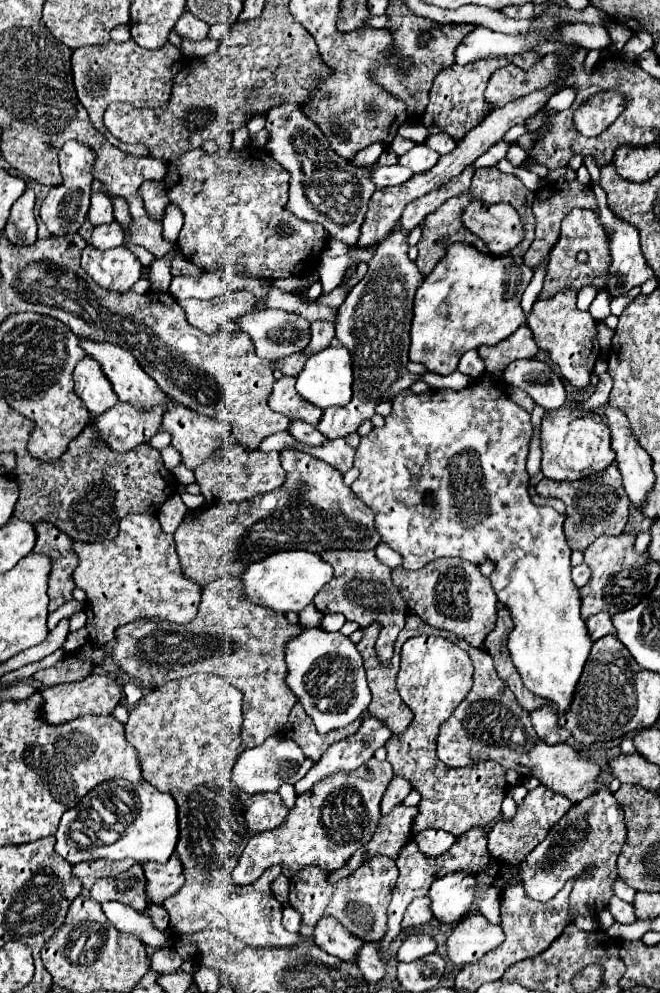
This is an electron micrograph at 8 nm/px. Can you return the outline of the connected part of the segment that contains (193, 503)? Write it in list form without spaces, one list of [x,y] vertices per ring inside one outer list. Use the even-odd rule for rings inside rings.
[[[178,492],[180,495],[182,501],[189,509],[196,509],[205,506],[206,499],[200,494],[200,495],[192,495],[188,492]]]

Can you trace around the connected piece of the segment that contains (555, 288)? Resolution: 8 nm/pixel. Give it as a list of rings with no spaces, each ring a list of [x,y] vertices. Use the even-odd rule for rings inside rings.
[[[572,209],[570,213],[566,213],[566,217],[562,219],[562,227],[560,227],[560,239],[558,243],[552,247],[550,251],[550,261],[548,261],[548,271],[546,271],[546,279],[544,279],[544,287],[538,293],[538,299],[550,299],[554,297],[558,291],[572,287],[576,291],[580,291],[582,287],[594,285],[604,289],[606,281],[608,281],[608,267],[612,263],[610,257],[610,247],[608,247],[608,237],[600,225],[600,219],[594,211],[590,209]],[[578,251],[586,251],[590,255],[590,259],[586,261],[586,265],[576,265],[576,253]]]

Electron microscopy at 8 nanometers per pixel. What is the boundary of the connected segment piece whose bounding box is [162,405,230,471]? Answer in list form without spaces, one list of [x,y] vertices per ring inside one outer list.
[[[174,405],[164,413],[162,431],[172,435],[172,447],[182,455],[188,469],[202,465],[230,435],[230,427],[214,417],[198,415],[184,405]]]

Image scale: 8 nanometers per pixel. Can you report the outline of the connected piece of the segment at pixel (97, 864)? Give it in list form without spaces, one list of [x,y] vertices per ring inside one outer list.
[[[98,859],[98,861],[84,861],[84,863],[76,863],[72,867],[72,875],[76,879],[82,881],[82,895],[88,895],[90,887],[104,875],[118,875],[126,869],[130,869],[134,865],[134,861],[106,861],[106,859]]]

